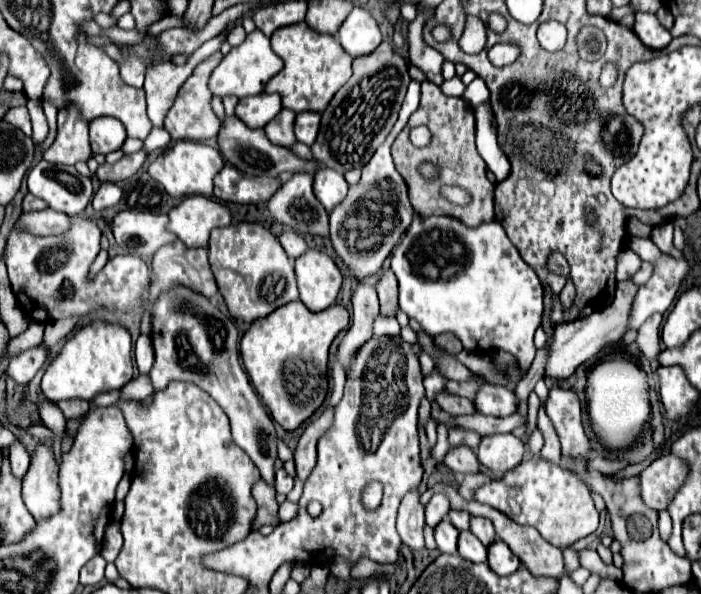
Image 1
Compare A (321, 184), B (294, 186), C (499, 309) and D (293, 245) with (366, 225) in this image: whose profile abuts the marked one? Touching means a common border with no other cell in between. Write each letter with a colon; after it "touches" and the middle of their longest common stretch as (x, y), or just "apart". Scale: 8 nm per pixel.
A: touches (342, 200)
B: touches (329, 225)
C: touches (402, 236)
D: apart

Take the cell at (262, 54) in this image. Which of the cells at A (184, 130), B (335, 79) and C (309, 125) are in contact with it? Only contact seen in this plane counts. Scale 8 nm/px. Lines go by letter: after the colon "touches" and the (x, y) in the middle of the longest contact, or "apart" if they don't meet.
A: touches (210, 76)
B: touches (278, 57)
C: apart

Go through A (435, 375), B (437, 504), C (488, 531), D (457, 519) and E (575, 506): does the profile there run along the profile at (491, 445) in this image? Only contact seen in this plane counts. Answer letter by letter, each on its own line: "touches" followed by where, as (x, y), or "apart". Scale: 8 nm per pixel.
A: apart
B: apart
C: apart
D: apart
E: touches (515, 467)

